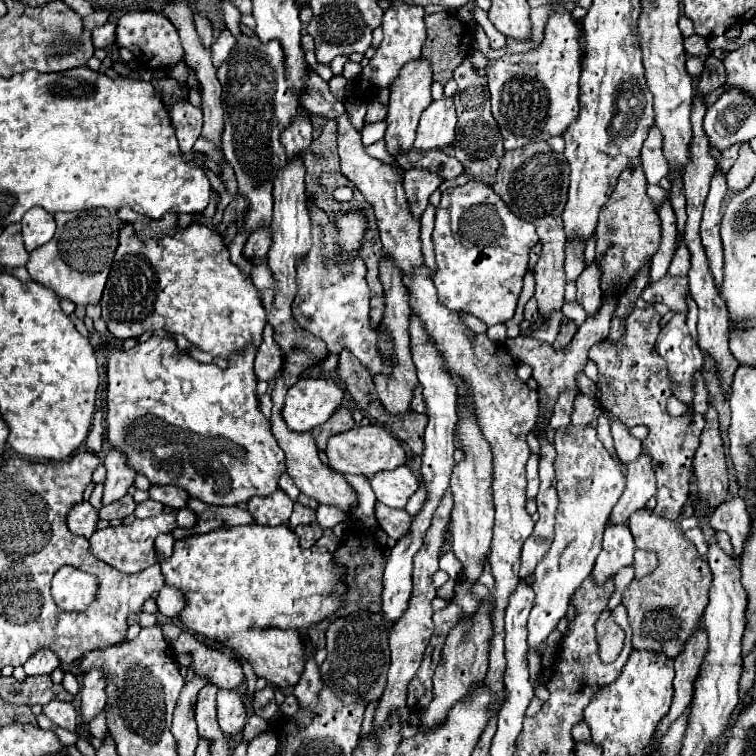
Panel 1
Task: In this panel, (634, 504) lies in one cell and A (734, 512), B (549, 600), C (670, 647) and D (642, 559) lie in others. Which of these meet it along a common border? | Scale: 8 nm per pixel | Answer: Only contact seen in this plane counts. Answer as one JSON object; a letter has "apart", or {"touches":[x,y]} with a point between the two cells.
{"A":"apart","B":{"touches":[620,493]},"C":{"touches":[633,514]},"D":"apart"}

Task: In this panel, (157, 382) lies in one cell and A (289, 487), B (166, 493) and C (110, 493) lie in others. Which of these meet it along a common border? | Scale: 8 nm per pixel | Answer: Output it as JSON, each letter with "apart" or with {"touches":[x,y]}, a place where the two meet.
{"A":{"touches":[279,479]},"B":{"touches":[174,486]},"C":{"touches":[125,459]}}

